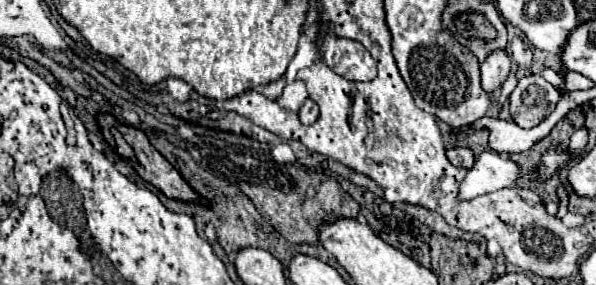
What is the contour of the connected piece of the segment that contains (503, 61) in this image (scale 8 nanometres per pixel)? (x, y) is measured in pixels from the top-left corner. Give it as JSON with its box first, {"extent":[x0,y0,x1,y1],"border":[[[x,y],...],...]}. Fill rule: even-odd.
{"extent":[482,48,510,92],"border":[[[498,48],[486,56],[482,62],[482,88],[486,92],[492,92],[496,86],[500,86],[508,72],[510,72],[510,58],[504,48]]]}

